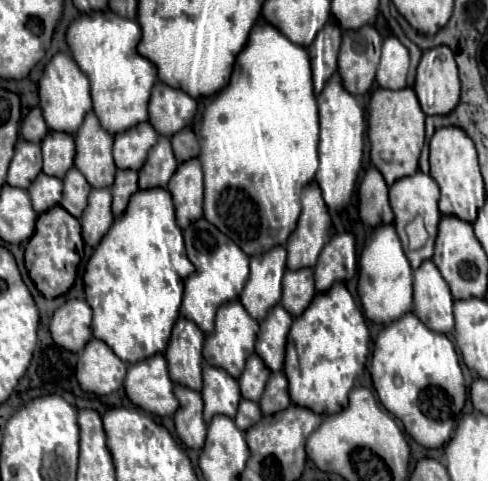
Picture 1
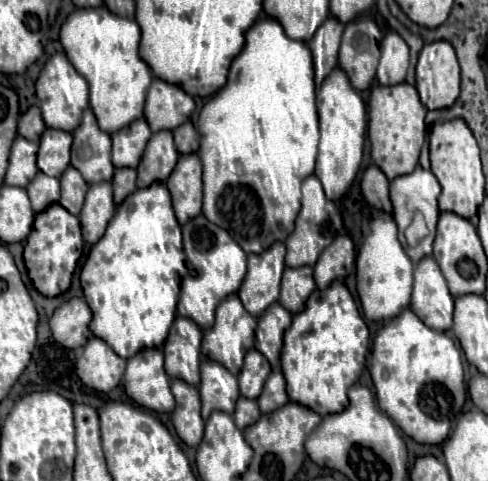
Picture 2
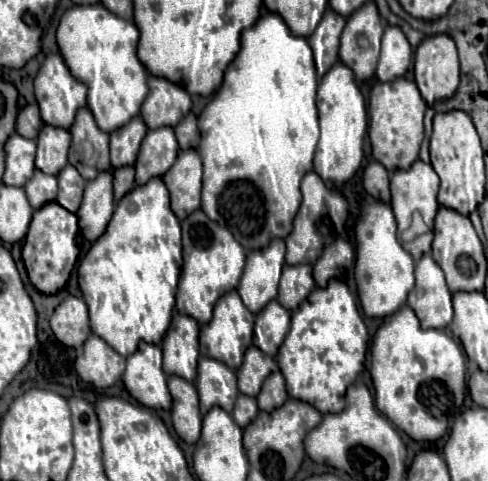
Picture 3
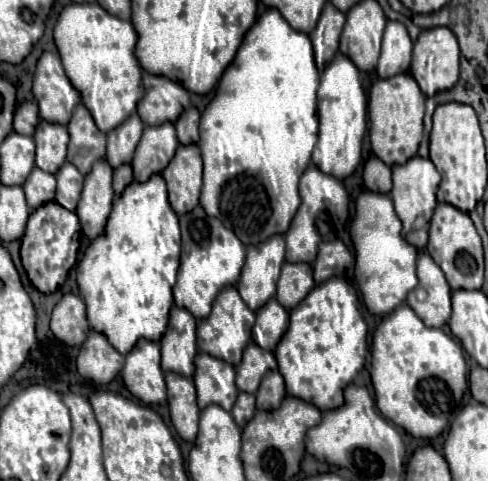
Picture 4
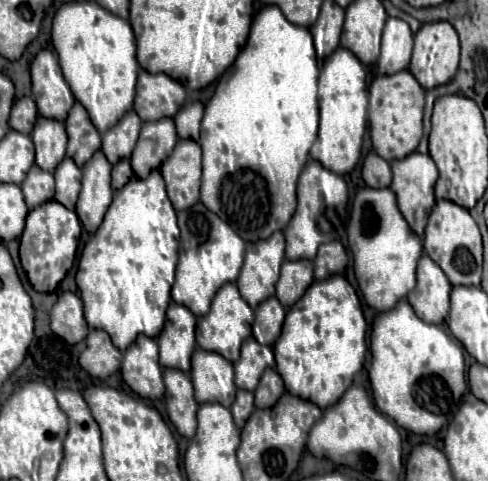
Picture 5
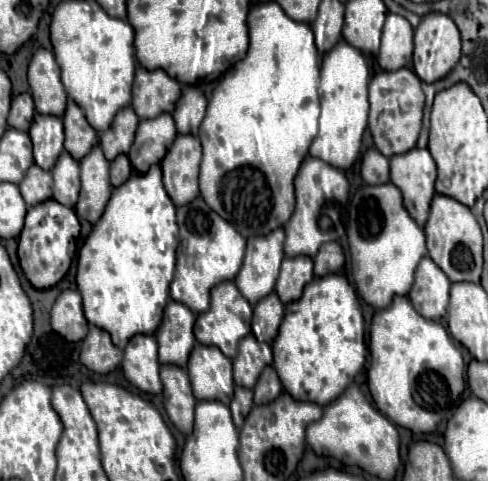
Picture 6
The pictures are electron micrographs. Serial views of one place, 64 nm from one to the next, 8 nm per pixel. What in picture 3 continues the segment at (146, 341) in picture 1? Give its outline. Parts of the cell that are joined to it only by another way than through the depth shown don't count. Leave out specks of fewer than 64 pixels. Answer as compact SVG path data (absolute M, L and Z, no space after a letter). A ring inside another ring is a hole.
M150 180L144 186L136 186L124 200L116 204L114 216L100 240L92 244L84 260L78 266L78 282L82 296L90 312L90 328L96 336L106 340L120 356L130 356L136 352L140 342L160 344L174 312L174 296L178 286L178 276L182 270L182 242L180 242L180 222L172 208L166 184L160 180Z

